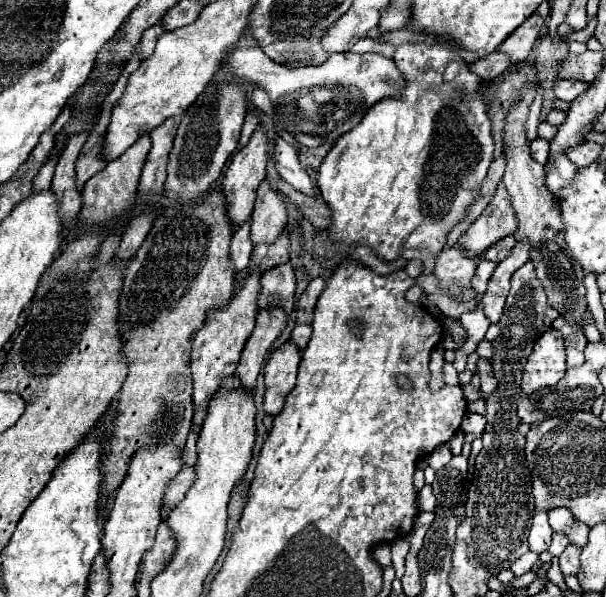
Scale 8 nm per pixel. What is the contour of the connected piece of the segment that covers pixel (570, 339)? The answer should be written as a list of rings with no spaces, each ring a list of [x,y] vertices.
[[[559,316],[553,326],[563,332],[565,338],[565,350],[567,350],[567,366],[579,366],[583,364],[583,348],[587,344],[587,338],[583,330],[571,322],[567,322],[563,316]]]

